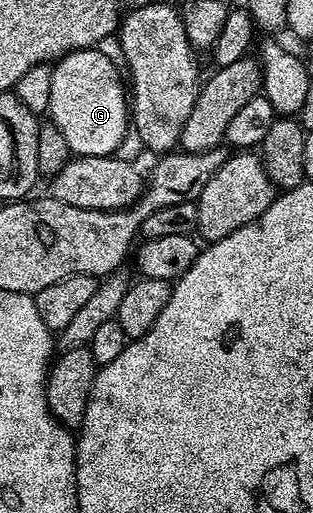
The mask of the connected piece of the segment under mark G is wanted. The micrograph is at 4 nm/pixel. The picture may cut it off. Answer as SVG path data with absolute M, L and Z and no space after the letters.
M96 47L69 52L52 65L48 119L59 128L73 156L112 156L131 128L127 84L118 65Z

